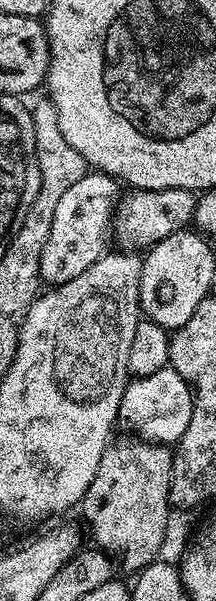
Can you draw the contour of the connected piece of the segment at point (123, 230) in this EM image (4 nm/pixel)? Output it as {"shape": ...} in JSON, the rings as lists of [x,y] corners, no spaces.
{"shape":[[[164,188],[163,190],[135,190],[123,193],[116,203],[112,214],[112,238],[122,248],[149,248],[164,236],[189,227],[194,220],[194,209],[198,194],[184,188]]]}

